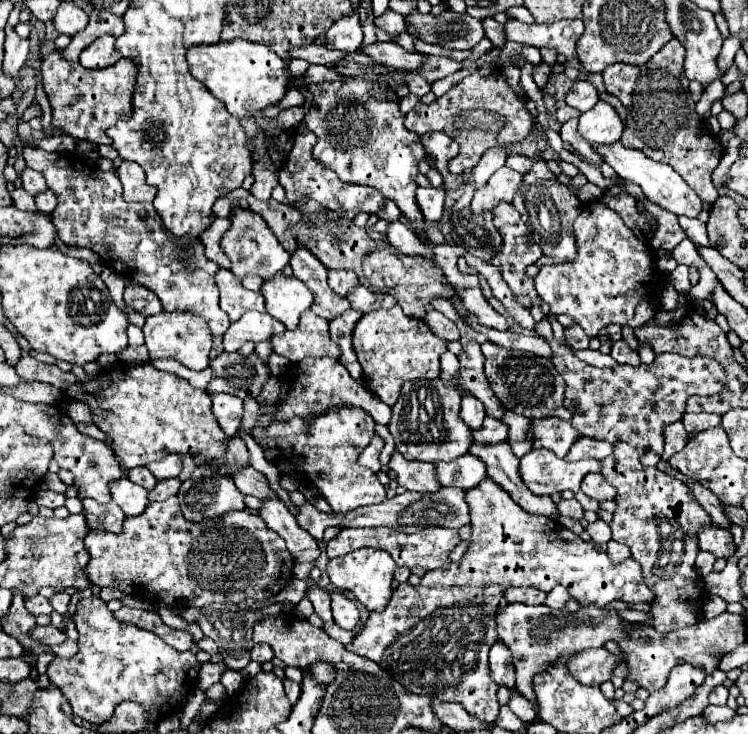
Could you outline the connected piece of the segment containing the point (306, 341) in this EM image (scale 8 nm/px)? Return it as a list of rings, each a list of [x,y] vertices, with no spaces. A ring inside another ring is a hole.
[[[307,309],[295,331],[271,337],[273,351],[299,363],[305,357],[339,357],[339,347],[329,339],[329,321]]]

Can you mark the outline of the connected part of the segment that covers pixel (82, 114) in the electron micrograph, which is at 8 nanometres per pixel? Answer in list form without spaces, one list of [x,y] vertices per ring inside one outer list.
[[[59,51],[49,53],[41,65],[43,89],[53,107],[53,125],[61,127],[75,139],[93,143],[111,143],[107,129],[119,119],[131,115],[131,93],[135,87],[137,67],[129,59],[119,59],[107,69],[83,69],[79,63],[69,63]]]

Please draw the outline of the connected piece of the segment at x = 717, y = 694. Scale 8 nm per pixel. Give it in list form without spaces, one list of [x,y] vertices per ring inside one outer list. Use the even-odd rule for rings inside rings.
[[[717,685],[717,687],[711,691],[711,695],[709,695],[709,703],[713,703],[713,705],[718,706],[726,705],[728,695],[729,691],[727,687],[723,687],[723,685]]]

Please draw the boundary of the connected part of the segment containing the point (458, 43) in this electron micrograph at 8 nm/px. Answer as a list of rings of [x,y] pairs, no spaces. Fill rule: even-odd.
[[[413,11],[407,15],[407,23],[415,25],[421,39],[439,43],[447,49],[473,49],[485,37],[481,21],[469,17],[467,13],[461,15],[455,11],[443,11],[433,17]]]

